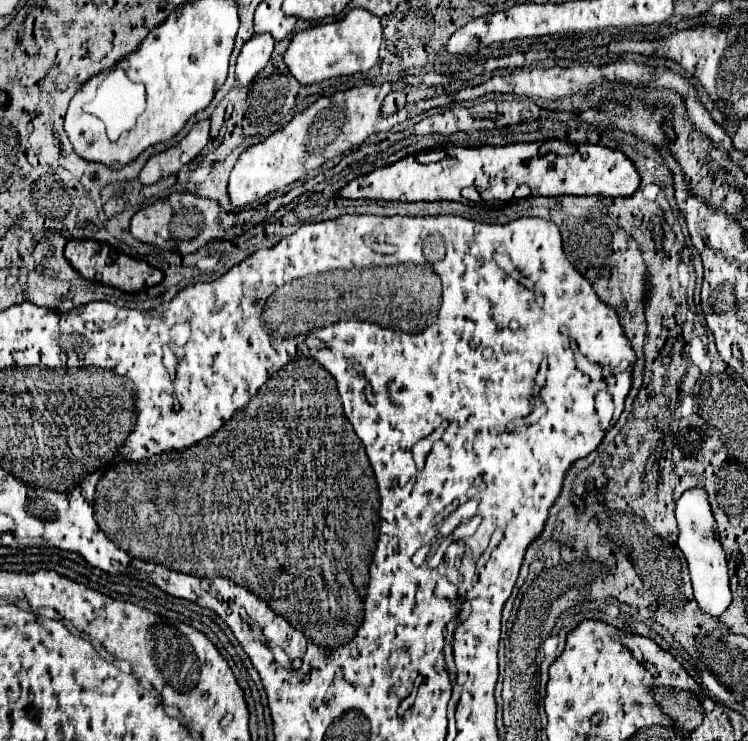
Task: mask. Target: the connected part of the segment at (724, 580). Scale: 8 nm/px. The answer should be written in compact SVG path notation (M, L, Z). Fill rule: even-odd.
M703 488L687 490L675 504L675 518L677 518L677 528L679 528L677 546L689 564L693 596L703 612L711 616L721 616L731 604L731 590L729 590L725 554L719 544L719 536L715 530L715 518L711 514L705 490Z

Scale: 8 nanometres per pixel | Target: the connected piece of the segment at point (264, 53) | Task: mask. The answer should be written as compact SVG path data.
M255 34L251 40L245 42L237 58L237 70L235 70L239 86L249 86L253 78L267 66L273 46L275 40L271 38L271 34Z

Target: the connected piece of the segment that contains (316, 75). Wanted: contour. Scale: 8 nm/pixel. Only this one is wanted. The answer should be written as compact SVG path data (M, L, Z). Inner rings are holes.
M355 8L337 22L313 26L295 34L283 60L289 72L297 78L297 82L303 86L309 86L337 76L369 72L377 64L379 46L381 46L379 18L363 8Z

